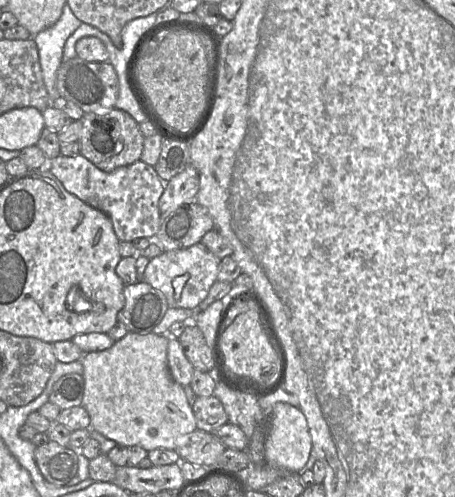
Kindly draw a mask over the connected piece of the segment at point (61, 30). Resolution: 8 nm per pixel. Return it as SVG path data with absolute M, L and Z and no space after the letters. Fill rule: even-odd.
M66 3L61 17L53 26L31 37L37 45L43 82L49 97L49 105L52 105L52 102L59 97L56 88L56 78L57 71L62 64L65 42L81 23Z

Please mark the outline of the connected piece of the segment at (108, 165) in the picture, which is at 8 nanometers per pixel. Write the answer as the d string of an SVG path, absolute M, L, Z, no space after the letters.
M113 108L85 113L81 119L82 131L78 139L80 154L104 172L128 166L140 160L144 136L139 124L125 111Z

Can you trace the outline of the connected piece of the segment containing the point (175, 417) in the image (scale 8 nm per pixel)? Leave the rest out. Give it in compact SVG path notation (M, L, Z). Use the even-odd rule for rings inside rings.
M128 332L108 349L83 354L84 394L81 406L89 414L90 430L97 431L119 445L140 446L148 452L156 448L176 450L181 440L197 429L184 387L172 378L168 368L168 342L168 335Z

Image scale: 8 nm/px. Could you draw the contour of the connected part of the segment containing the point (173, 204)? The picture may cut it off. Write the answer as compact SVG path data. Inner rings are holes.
M188 164L186 168L165 183L165 190L159 199L161 221L178 207L191 201L196 201L200 187L200 176L197 169Z

